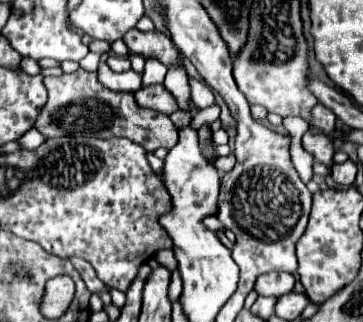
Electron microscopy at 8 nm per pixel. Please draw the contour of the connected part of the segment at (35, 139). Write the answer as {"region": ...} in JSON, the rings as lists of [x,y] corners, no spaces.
{"region":[[[30,129],[28,133],[22,135],[22,139],[16,139],[16,143],[20,145],[20,149],[26,149],[26,151],[32,151],[32,149],[38,147],[42,141],[44,141],[44,137],[40,135],[38,129]]]}

